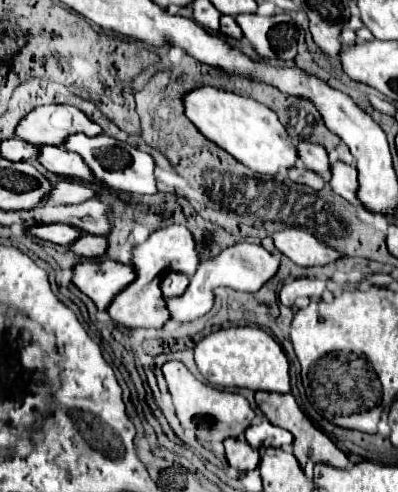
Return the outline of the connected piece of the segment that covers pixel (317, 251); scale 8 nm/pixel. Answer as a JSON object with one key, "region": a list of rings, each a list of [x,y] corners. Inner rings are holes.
{"region":[[[288,227],[280,233],[276,233],[274,245],[280,253],[284,253],[296,265],[298,265],[298,261],[314,261],[314,265],[300,265],[300,267],[328,265],[328,263],[334,263],[344,257],[338,249],[326,245],[324,241],[316,239],[306,229],[298,229],[298,227]]]}

